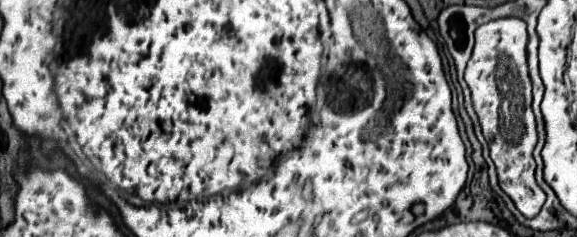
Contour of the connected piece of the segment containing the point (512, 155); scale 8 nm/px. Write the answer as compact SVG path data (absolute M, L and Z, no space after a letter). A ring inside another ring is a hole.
M504 17L480 25L464 79L470 87L472 105L488 141L502 191L524 217L536 217L546 197L534 179L536 163L532 151L536 145L536 123L532 113L532 83L526 65L526 23L518 17Z

